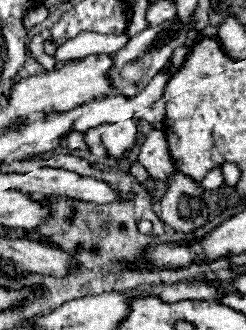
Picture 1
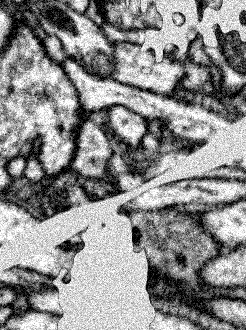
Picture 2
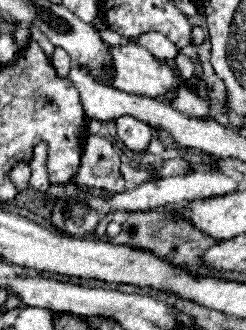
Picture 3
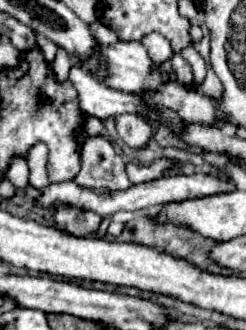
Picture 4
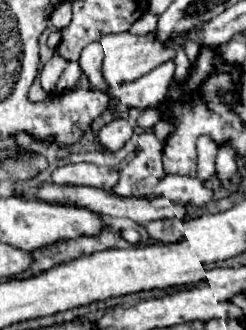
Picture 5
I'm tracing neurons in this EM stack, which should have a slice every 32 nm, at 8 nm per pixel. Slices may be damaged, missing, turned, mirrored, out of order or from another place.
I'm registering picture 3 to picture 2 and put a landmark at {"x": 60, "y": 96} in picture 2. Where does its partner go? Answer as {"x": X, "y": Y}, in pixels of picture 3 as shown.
{"x": 66, "y": 105}

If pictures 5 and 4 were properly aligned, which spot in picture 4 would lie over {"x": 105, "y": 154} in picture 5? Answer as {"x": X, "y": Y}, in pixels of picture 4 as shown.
{"x": 143, "y": 147}

